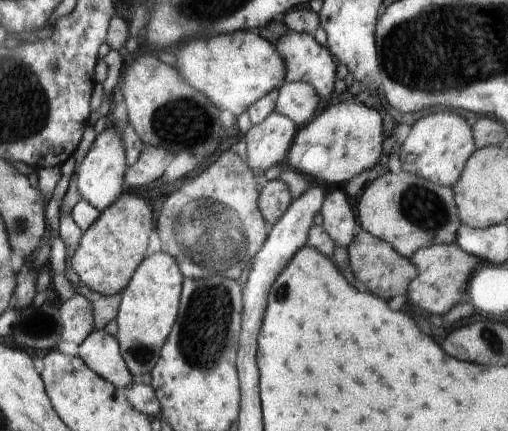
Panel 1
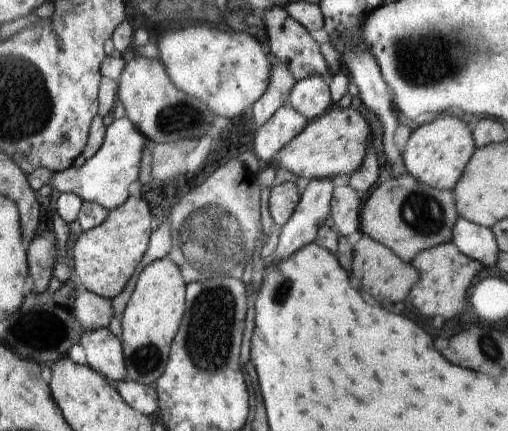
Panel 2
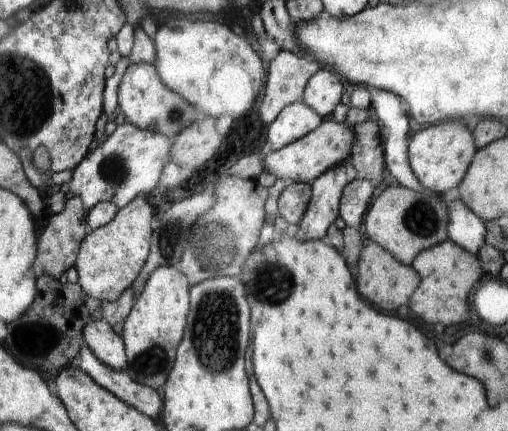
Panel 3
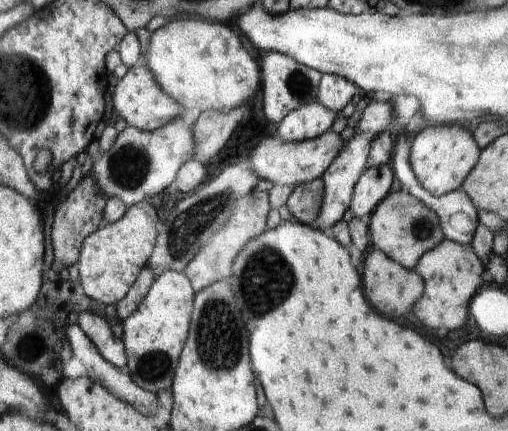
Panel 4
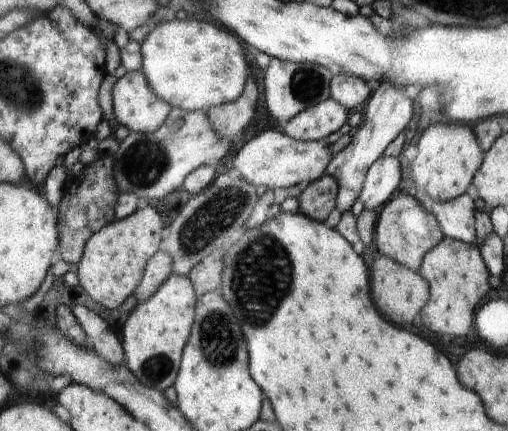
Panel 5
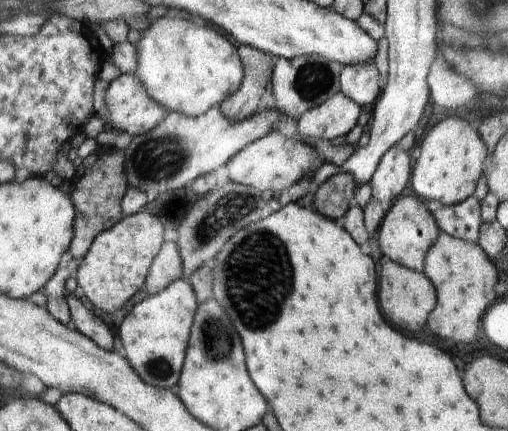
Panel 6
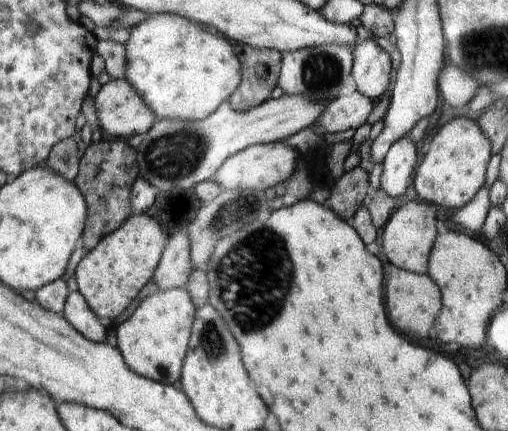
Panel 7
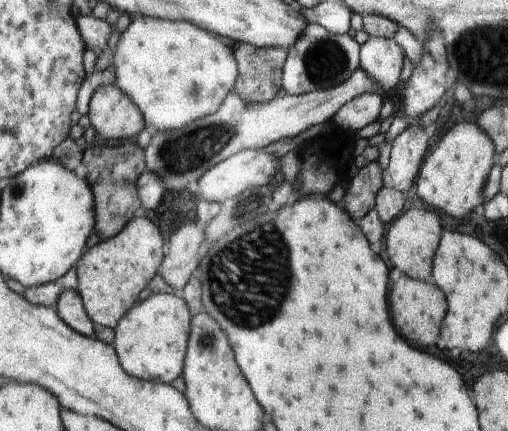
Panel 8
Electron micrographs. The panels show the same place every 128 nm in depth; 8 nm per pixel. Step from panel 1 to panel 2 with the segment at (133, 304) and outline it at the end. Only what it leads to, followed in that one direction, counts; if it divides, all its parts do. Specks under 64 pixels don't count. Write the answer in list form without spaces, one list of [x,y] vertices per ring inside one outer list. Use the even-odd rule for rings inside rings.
[[[168,257],[150,263],[139,274],[120,316],[128,379],[149,385],[162,376],[168,362],[171,342],[185,313],[185,286],[179,266]]]

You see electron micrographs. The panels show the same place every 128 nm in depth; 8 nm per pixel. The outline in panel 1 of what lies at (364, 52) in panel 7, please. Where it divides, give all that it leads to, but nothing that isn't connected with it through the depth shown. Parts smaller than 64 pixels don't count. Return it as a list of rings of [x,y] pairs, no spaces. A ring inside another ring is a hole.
[[[295,81],[283,83],[278,89],[276,112],[282,113],[285,117],[292,119],[297,125],[306,124],[321,98],[316,90],[306,82]]]

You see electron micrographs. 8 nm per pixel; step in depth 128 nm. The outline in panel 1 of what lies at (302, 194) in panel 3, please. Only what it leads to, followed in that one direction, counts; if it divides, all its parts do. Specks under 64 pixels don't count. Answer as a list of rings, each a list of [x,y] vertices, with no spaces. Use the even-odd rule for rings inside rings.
[[[279,178],[268,181],[259,192],[258,206],[261,215],[270,224],[280,220],[291,202],[288,185]]]

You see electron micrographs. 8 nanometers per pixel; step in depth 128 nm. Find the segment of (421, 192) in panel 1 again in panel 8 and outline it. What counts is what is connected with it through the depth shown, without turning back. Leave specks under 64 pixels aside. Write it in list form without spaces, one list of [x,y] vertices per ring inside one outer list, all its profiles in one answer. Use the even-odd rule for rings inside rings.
[[[412,209],[395,218],[386,234],[386,248],[394,267],[411,279],[432,283],[433,258],[438,248],[443,228],[440,215],[431,210]]]

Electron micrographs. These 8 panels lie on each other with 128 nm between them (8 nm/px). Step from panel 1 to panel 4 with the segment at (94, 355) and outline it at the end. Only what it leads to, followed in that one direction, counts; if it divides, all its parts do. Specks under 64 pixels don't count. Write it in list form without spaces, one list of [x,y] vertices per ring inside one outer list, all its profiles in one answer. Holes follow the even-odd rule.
[[[82,311],[77,323],[105,361],[113,364],[117,369],[127,364],[123,340],[114,337],[109,322],[97,314]]]

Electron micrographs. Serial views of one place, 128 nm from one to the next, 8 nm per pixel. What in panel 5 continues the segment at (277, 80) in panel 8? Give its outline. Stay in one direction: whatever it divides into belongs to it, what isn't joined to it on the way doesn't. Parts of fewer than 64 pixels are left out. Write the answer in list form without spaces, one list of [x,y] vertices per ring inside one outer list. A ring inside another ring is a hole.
[[[250,74],[243,94],[240,98],[236,98],[236,102],[212,106],[206,110],[208,120],[216,134],[222,140],[231,141],[232,138],[238,138],[238,132],[243,132],[254,118],[258,98],[260,94],[258,94],[256,80]]]

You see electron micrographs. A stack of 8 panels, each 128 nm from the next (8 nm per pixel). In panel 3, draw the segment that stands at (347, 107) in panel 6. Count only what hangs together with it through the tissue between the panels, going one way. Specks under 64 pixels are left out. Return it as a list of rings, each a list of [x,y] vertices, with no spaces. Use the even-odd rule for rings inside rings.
[[[296,101],[285,106],[268,125],[266,151],[278,150],[312,132],[324,120],[305,102]]]

